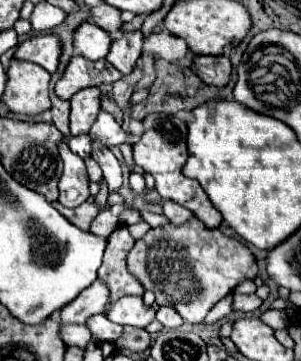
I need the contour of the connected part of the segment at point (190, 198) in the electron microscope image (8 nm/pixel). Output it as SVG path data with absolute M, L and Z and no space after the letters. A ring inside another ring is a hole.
M163 113L147 115L141 123L143 123L145 131L143 131L141 139L133 145L133 159L143 171L147 171L155 177L155 189L159 191L159 195L163 199L171 199L171 201L181 203L183 207L191 209L193 213L197 213L197 217L207 227L219 227L223 217L213 207L207 193L201 189L201 185L195 179L185 177L181 173L181 167L187 161L187 125L181 119L177 119L175 115L163 115Z

